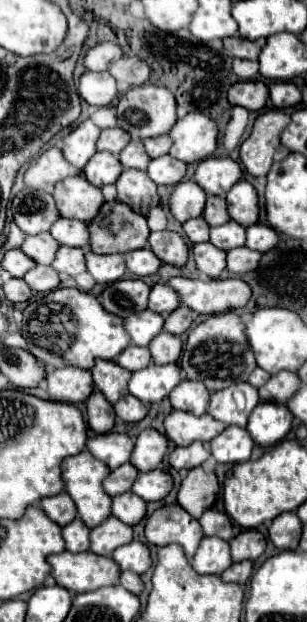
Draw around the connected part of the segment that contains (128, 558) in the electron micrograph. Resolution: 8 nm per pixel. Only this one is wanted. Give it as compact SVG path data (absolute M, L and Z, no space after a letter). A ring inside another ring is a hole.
M131 541L131 543L123 545L123 547L117 547L113 551L113 559L121 567L121 571L129 569L129 571L133 571L137 575L143 575L151 567L149 549L139 541Z

